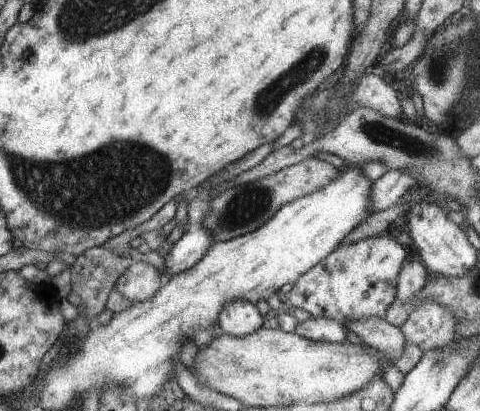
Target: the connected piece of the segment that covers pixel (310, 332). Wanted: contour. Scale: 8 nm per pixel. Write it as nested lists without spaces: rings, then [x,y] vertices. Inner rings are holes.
[[[310,317],[306,321],[298,323],[295,333],[300,337],[314,342],[338,342],[344,344],[348,338],[344,325],[332,318]]]

